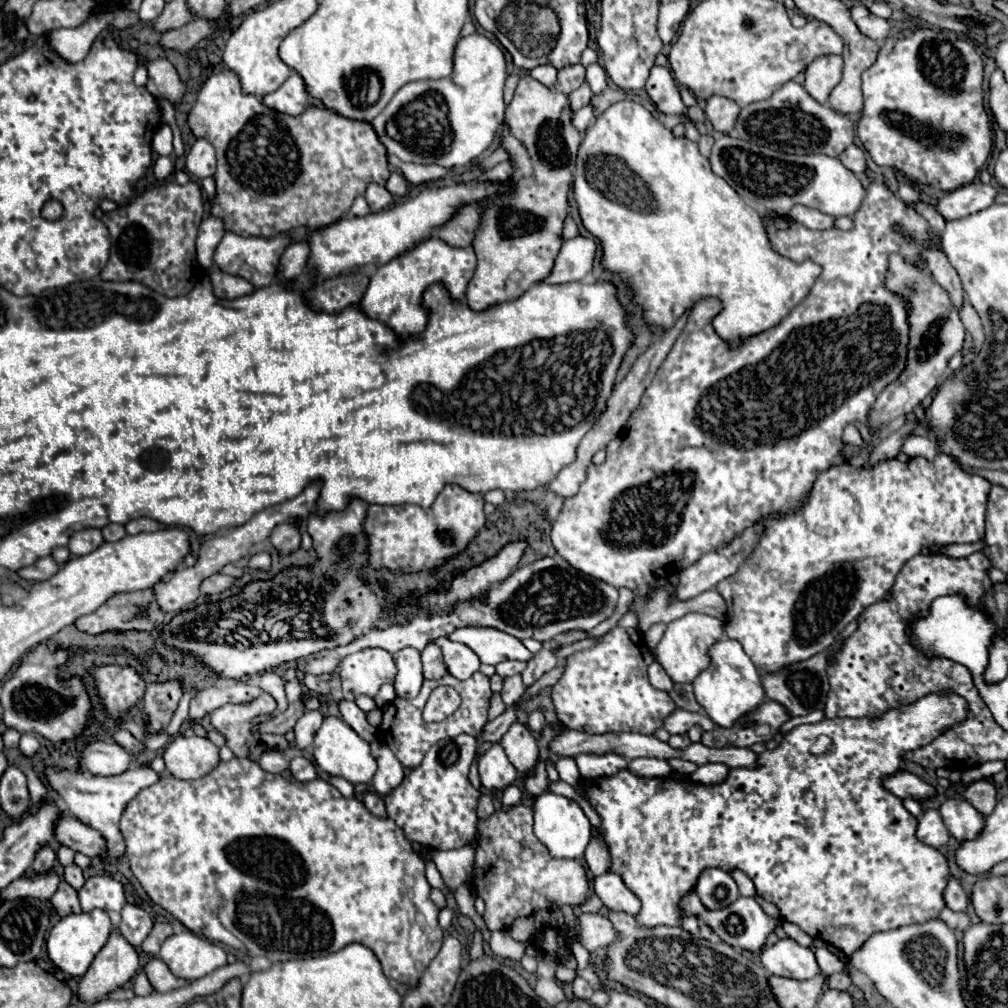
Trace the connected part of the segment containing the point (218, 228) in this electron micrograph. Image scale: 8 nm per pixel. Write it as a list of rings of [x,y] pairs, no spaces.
[[[208,216],[206,220],[202,220],[200,230],[198,230],[198,240],[196,240],[196,252],[198,252],[198,262],[204,268],[212,266],[212,256],[214,250],[218,246],[218,242],[224,236],[224,222],[218,216]]]

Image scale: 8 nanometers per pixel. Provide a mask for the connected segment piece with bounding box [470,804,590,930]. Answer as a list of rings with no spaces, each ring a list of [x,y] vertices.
[[[516,804],[508,810],[498,810],[486,820],[478,820],[476,826],[476,856],[474,868],[470,872],[470,884],[474,894],[480,896],[486,904],[484,920],[488,930],[508,930],[512,922],[520,916],[530,916],[540,908],[554,906],[578,906],[588,896],[588,878],[582,864],[576,860],[558,860],[550,856],[548,848],[534,836],[532,832],[532,808],[524,804]]]

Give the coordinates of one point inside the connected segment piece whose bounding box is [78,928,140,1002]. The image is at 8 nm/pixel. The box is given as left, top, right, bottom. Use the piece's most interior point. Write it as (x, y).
(117, 961)

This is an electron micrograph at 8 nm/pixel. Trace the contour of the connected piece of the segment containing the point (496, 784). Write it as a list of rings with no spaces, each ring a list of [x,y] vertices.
[[[492,744],[490,750],[478,760],[478,770],[480,770],[480,780],[484,788],[504,790],[506,786],[514,784],[514,780],[524,780],[526,776],[532,776],[536,772],[536,766],[530,772],[522,774],[510,764],[502,744]]]

